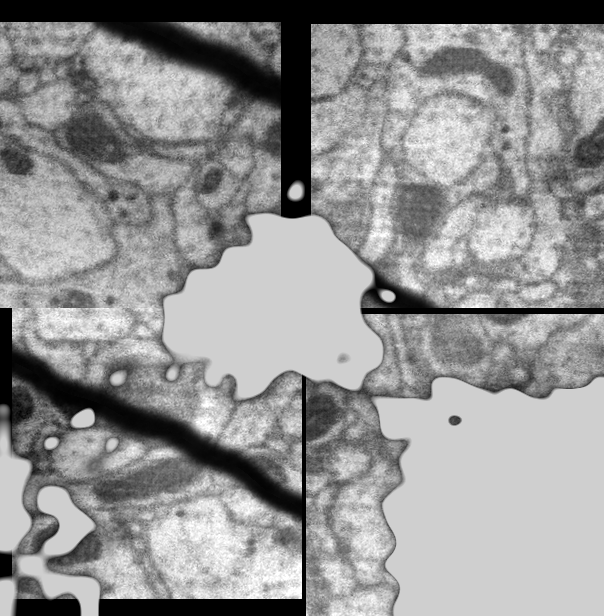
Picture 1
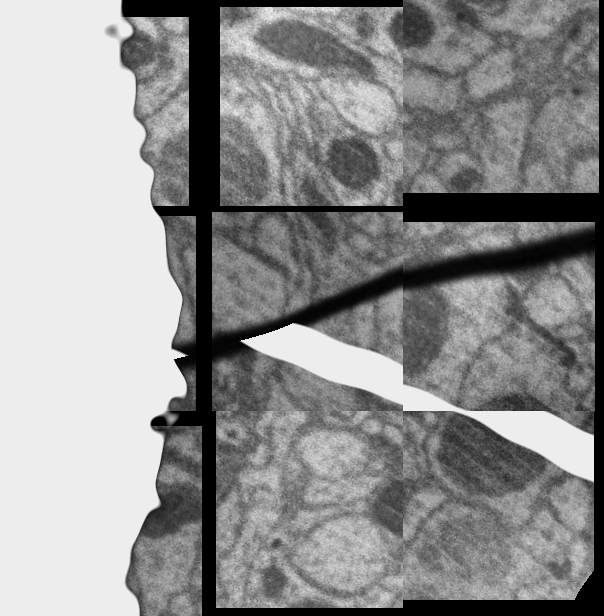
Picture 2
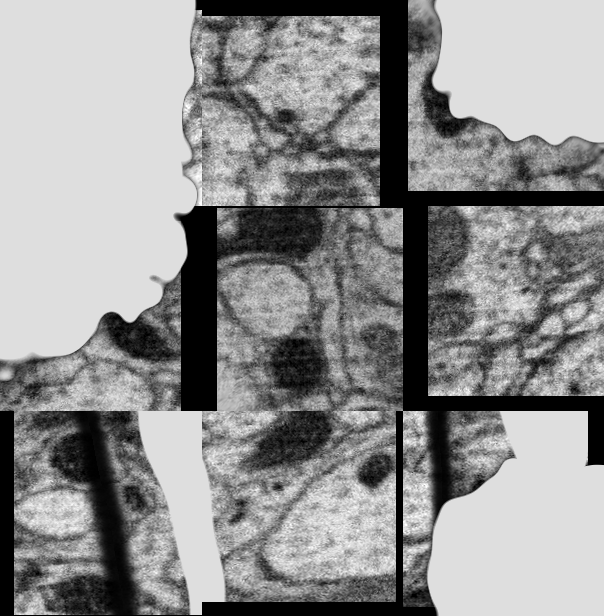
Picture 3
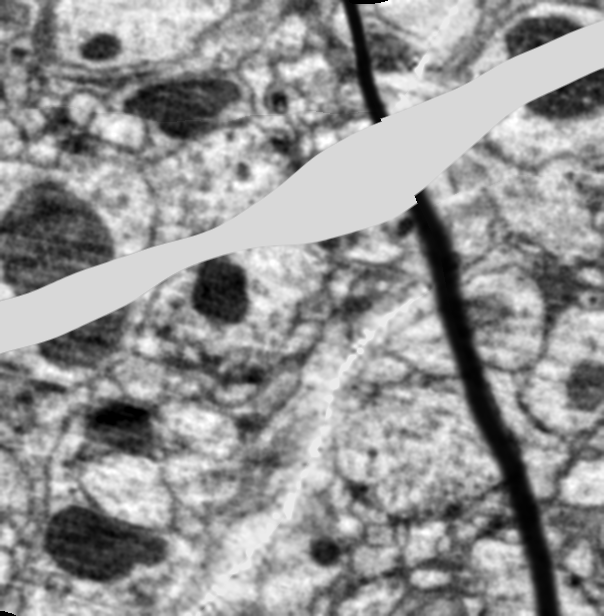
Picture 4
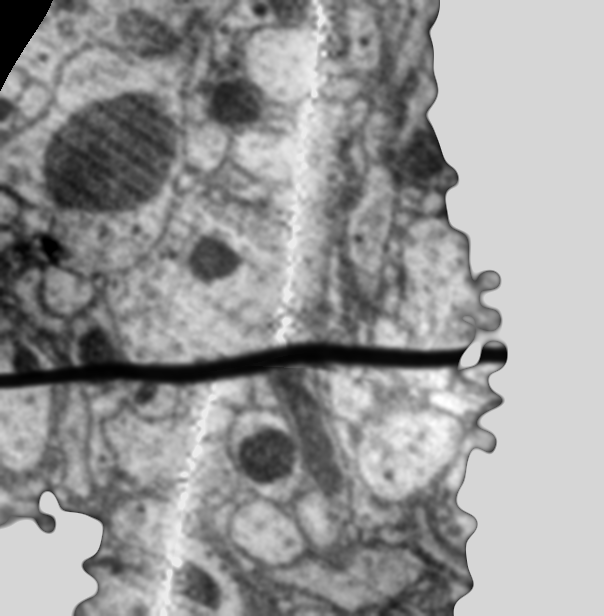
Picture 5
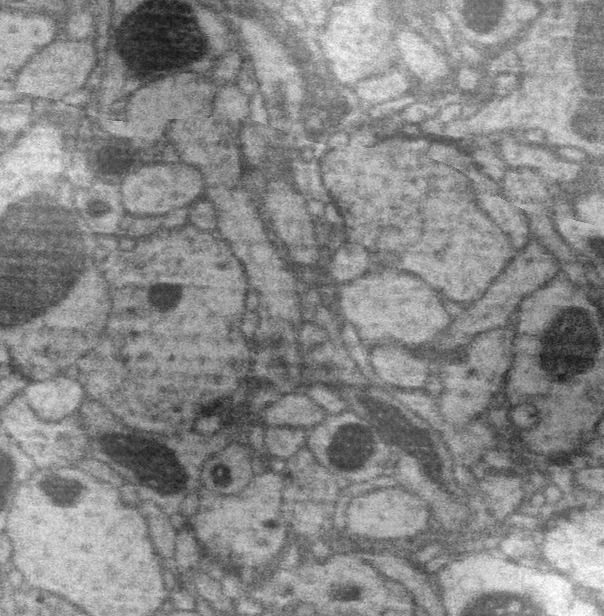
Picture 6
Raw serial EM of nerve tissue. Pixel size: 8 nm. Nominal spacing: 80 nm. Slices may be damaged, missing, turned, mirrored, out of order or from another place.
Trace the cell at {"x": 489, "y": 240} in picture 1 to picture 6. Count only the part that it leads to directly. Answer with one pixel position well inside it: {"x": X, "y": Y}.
{"x": 153, "y": 190}

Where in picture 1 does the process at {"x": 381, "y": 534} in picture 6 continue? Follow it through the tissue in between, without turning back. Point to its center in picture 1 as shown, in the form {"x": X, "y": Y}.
{"x": 85, "y": 453}

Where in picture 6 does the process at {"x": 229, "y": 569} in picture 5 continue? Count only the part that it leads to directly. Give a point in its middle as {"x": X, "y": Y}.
{"x": 342, "y": 585}

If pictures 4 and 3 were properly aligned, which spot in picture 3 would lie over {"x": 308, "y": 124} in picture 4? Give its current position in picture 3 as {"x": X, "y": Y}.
{"x": 121, "y": 468}

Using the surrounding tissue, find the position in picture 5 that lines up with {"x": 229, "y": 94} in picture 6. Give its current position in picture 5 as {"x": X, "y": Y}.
{"x": 340, "y": 100}

